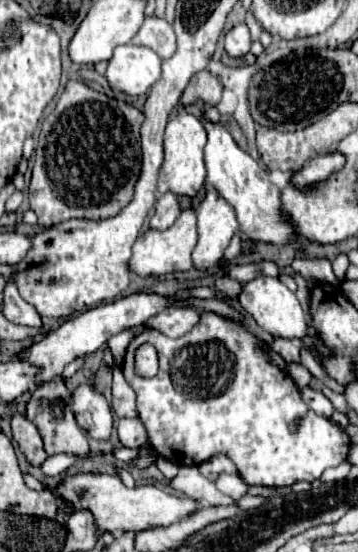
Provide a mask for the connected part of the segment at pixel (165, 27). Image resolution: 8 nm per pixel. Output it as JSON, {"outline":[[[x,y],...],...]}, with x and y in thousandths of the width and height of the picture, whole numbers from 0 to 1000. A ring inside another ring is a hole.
{"outline":[[[405,33],[394,54],[372,65],[372,80],[411,83],[433,91],[455,109],[466,109],[489,94],[483,47],[455,33]]]}

